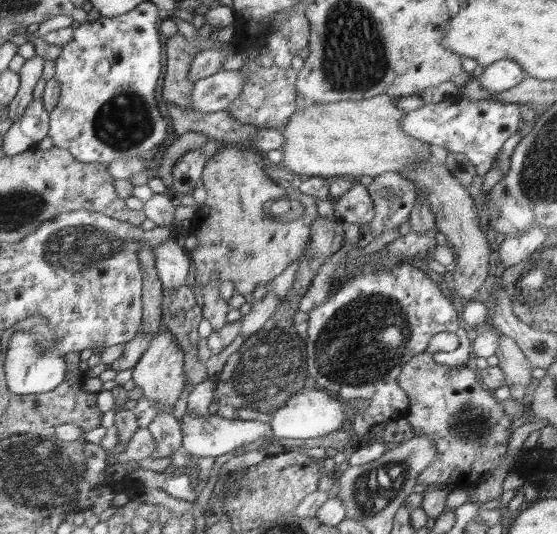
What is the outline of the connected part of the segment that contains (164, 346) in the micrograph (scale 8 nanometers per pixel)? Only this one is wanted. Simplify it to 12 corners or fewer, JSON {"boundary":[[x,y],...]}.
{"boundary":[[157,333],[132,379],[155,406],[187,391],[186,353]]}

